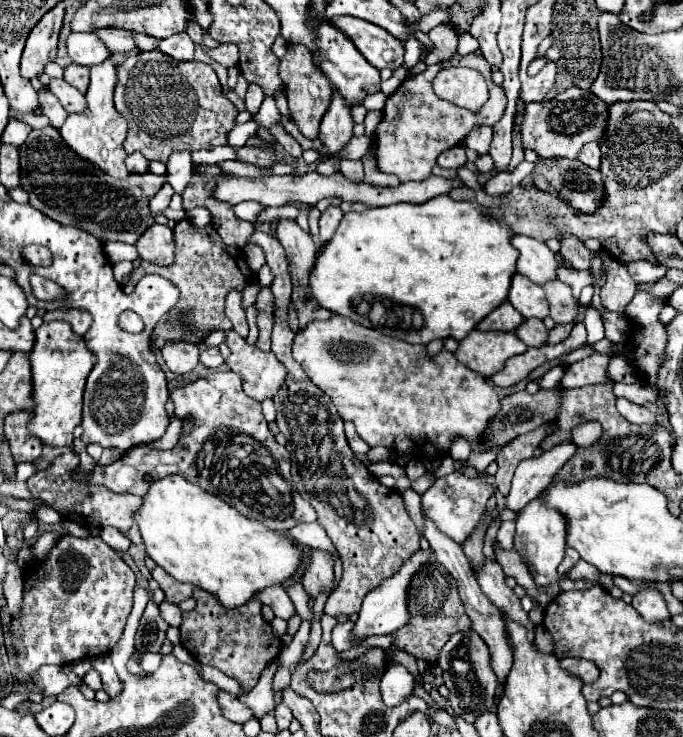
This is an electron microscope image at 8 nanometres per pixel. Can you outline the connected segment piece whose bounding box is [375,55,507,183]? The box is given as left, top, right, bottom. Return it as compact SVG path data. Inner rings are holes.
M455 55L447 63L427 67L425 73L405 79L401 87L387 99L383 121L379 123L375 133L375 145L377 145L375 151L377 151L379 169L383 173L397 175L401 183L427 179L437 163L437 155L459 145L475 125L495 125L503 117L505 101L507 101L505 91L491 81L491 65L479 55L467 55L467 57ZM445 67L469 67L469 69L477 69L479 73L485 73L485 81L489 87L489 101L483 105L479 113L471 113L435 95L433 79Z

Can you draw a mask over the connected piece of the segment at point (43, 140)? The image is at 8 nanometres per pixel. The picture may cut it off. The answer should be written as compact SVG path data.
M45 127L41 131L31 131L27 141L19 149L21 153L21 187L29 193L29 203L43 211L49 219L63 225L75 225L95 235L97 239L121 241L135 245L139 235L155 223L149 209L149 201L167 181L167 175L159 177L153 173L129 175L129 179L115 179L105 175L91 163L81 161L61 139L59 131Z

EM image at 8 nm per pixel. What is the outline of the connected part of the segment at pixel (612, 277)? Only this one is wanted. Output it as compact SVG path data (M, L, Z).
M607 253L603 255L603 265L605 265L605 271L607 271L607 281L605 281L605 285L601 287L601 293L599 293L601 305L607 311L623 313L623 307L627 307L627 303L635 295L637 283L627 273L627 265L615 261Z

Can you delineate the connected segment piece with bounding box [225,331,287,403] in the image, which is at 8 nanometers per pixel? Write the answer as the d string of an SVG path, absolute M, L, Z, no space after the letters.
M227 331L225 343L231 349L225 365L241 375L243 391L251 399L257 399L257 403L273 399L283 385L283 379L287 379L287 369L283 363L279 363L271 351L265 353L257 345L249 345L235 331Z

